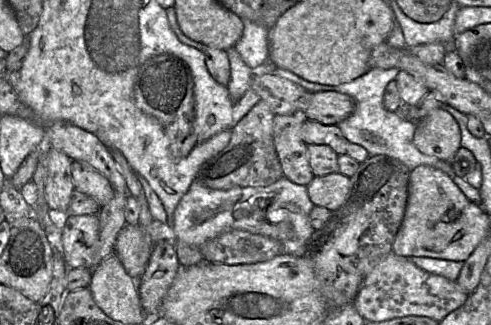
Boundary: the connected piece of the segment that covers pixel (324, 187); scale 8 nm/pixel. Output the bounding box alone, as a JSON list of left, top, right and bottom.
[307,171,350,211]

